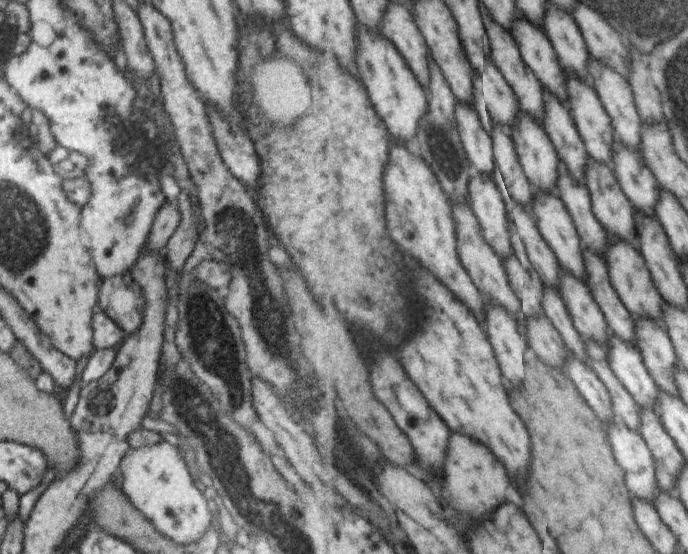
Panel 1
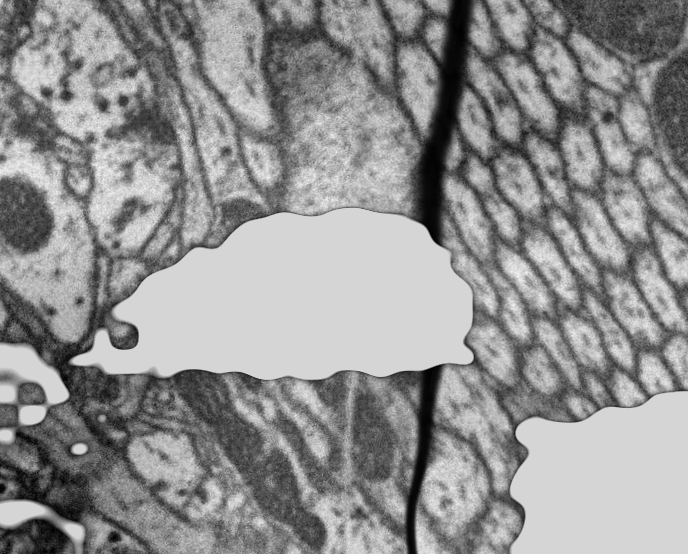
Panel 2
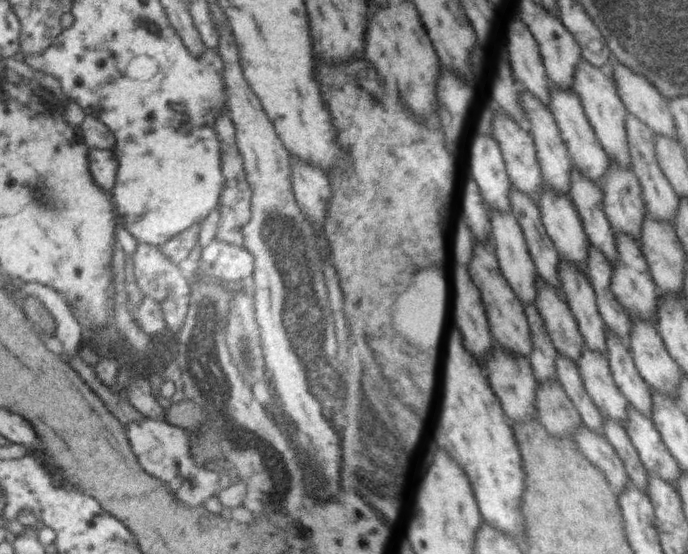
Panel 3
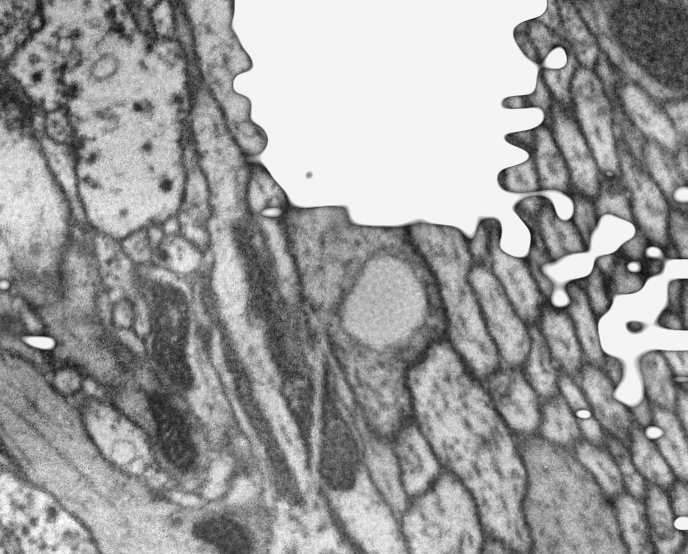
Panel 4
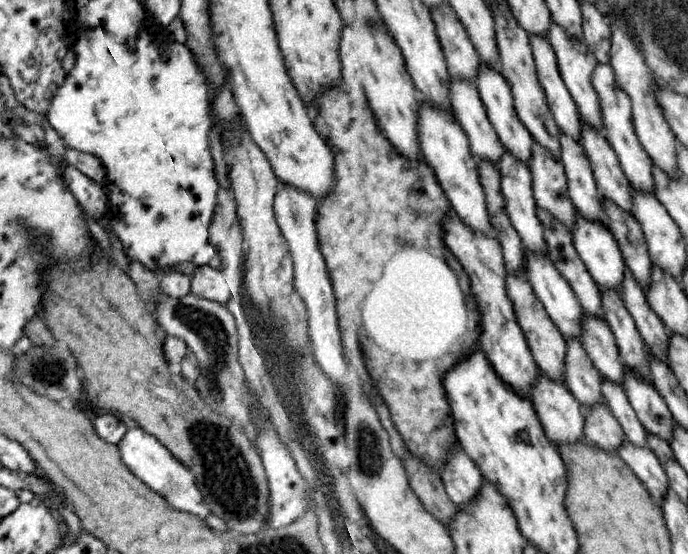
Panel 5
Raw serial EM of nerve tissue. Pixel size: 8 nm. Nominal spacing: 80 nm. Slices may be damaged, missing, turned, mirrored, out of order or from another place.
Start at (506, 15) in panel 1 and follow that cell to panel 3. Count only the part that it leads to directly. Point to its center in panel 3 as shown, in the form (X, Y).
(528, 64)

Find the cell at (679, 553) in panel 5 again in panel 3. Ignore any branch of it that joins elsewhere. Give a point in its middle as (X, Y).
(639, 512)

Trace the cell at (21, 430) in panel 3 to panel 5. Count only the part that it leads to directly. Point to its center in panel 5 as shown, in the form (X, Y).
(12, 458)

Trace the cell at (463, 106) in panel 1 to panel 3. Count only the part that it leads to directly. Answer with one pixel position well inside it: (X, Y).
(489, 167)

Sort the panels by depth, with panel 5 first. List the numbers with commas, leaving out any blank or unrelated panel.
5, 4, 3, 2, 1

